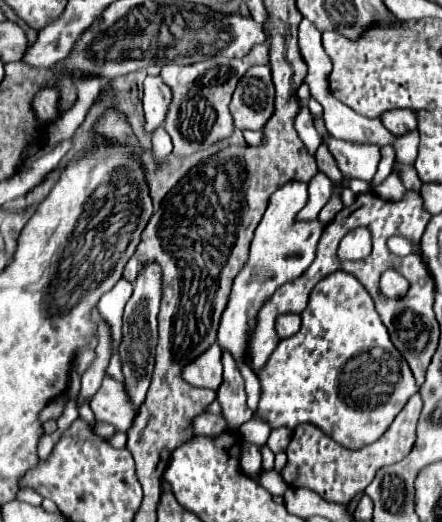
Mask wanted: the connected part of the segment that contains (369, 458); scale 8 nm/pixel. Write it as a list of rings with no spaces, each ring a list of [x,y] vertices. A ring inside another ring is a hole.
[[[415,393],[407,405],[401,409],[401,413],[395,417],[395,421],[389,425],[389,429],[371,445],[351,451],[331,437],[327,437],[321,429],[317,429],[311,423],[303,423],[293,429],[293,437],[289,447],[285,449],[287,453],[287,465],[281,471],[283,479],[287,481],[289,487],[307,487],[319,493],[323,499],[335,501],[335,503],[349,503],[355,495],[363,493],[365,487],[373,481],[375,473],[391,463],[401,461],[403,457],[409,455],[413,443],[415,443],[415,425],[421,413],[421,397]]]

